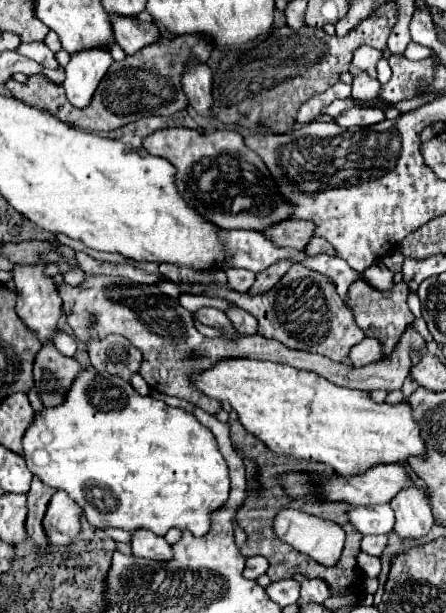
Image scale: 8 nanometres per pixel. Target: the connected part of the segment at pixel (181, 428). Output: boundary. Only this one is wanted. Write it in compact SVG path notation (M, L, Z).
M90 369L76 375L60 405L34 413L22 437L22 447L22 457L32 475L54 489L64 489L84 509L92 527L120 527L126 531L146 527L156 535L166 535L168 529L178 527L204 535L210 527L210 511L222 507L230 491L226 461L208 427L202 427L184 409L138 395L118 375L102 375Z

